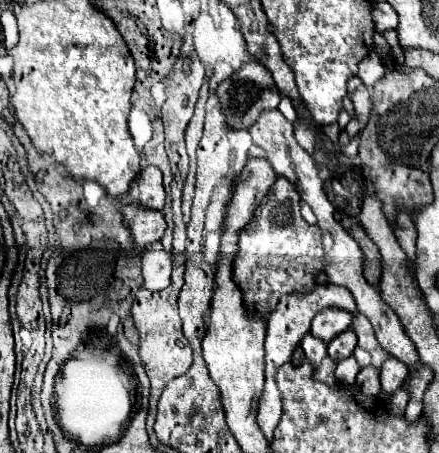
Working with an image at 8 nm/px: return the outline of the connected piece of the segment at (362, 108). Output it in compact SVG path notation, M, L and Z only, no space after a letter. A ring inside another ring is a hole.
M355 76L349 80L347 84L347 94L353 102L353 108L355 108L355 114L351 118L351 122L347 124L347 134L349 138L355 138L359 136L359 132L365 128L369 116L371 116L371 94L369 94L369 88Z

